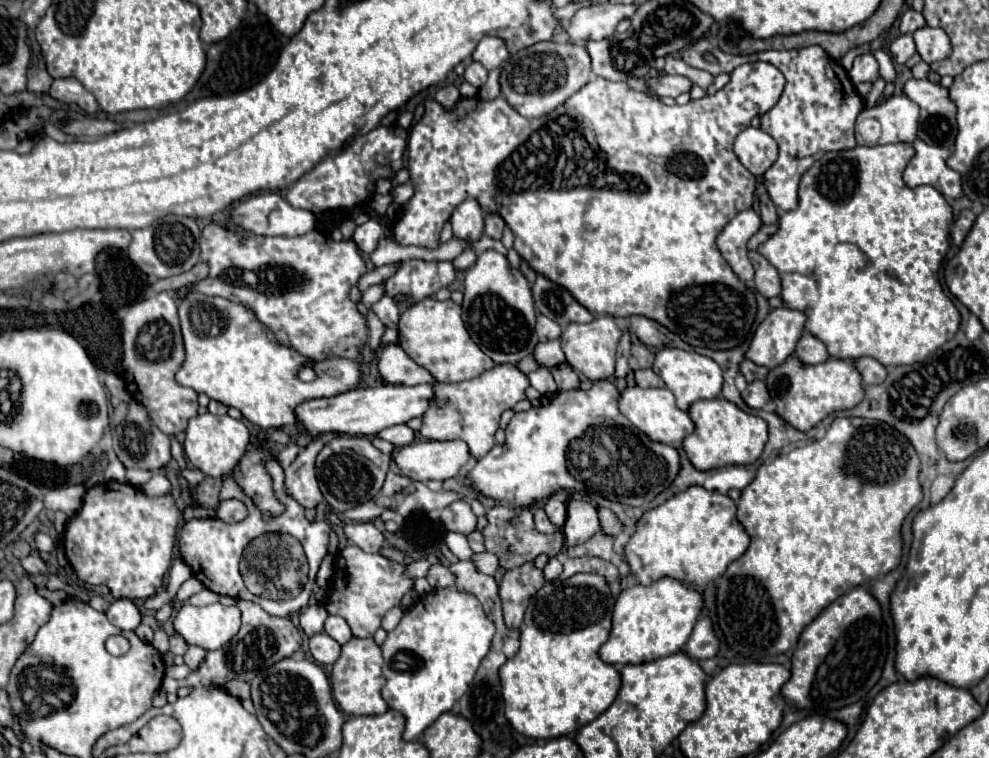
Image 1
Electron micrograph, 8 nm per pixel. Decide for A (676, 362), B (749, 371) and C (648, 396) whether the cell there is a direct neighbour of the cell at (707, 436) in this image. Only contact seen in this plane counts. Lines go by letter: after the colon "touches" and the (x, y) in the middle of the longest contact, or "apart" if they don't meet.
A: touches (703, 399)
B: apart
C: touches (691, 432)

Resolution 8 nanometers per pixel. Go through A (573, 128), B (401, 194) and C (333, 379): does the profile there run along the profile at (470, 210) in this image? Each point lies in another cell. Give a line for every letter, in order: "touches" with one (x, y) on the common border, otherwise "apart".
A: touches (465, 200)
B: apart
C: apart

